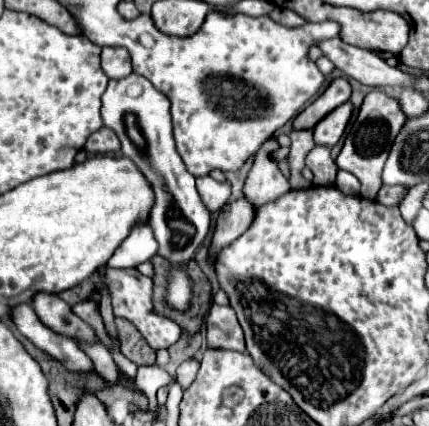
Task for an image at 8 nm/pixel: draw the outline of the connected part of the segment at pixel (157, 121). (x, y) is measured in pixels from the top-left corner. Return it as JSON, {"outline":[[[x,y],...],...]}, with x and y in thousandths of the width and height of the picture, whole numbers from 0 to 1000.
{"outline":[[[301,174],[287,188],[254,188],[254,202],[235,235],[240,291],[277,319],[282,366],[301,371],[357,441],[361,474],[352,488],[347,526],[371,568],[371,596],[408,620],[394,648],[389,709],[413,728],[431,728],[445,704],[445,662],[441,648],[417,629],[441,615],[441,606],[478,559],[487,540],[487,493],[473,484],[455,441],[455,418],[436,404],[408,347],[394,235],[385,221],[361,211],[343,183],[319,174]]]}

